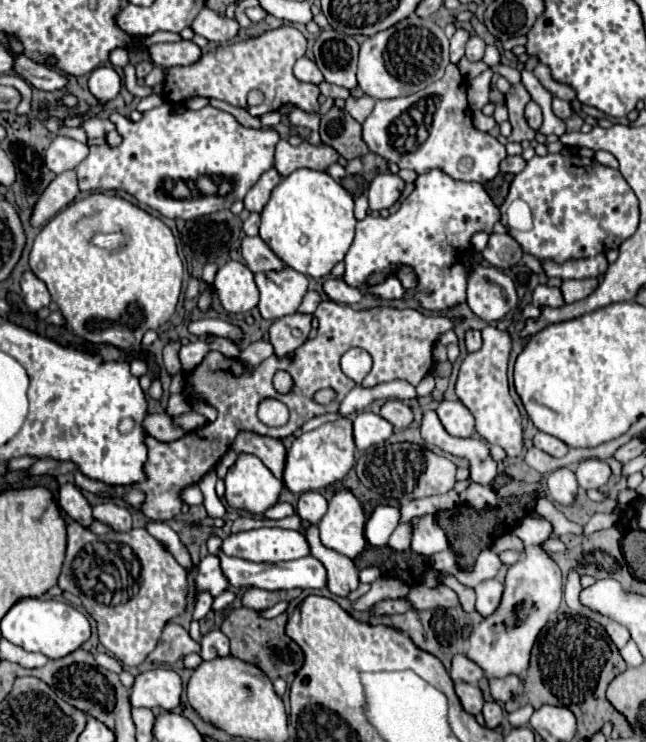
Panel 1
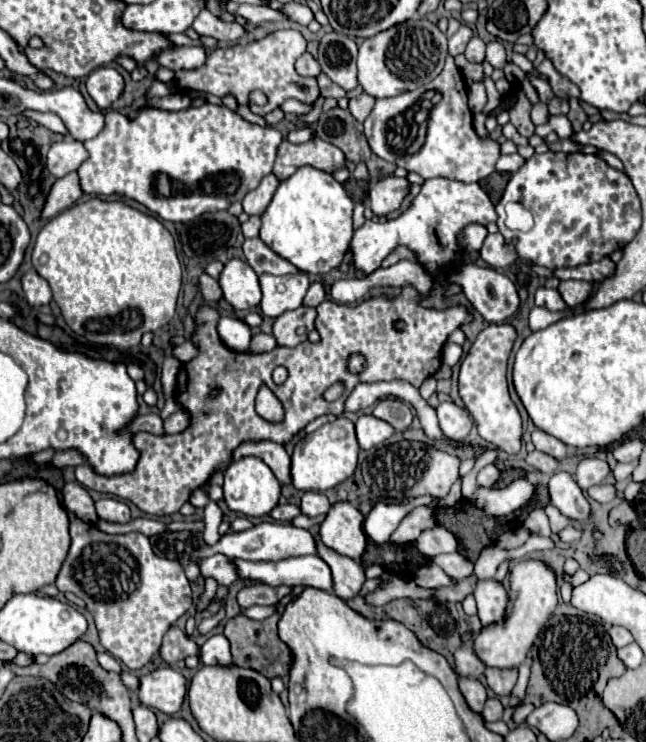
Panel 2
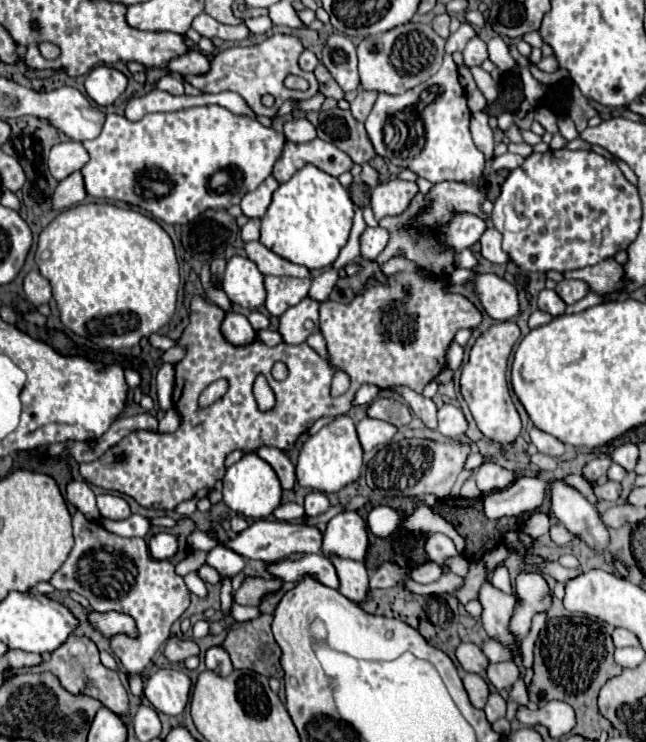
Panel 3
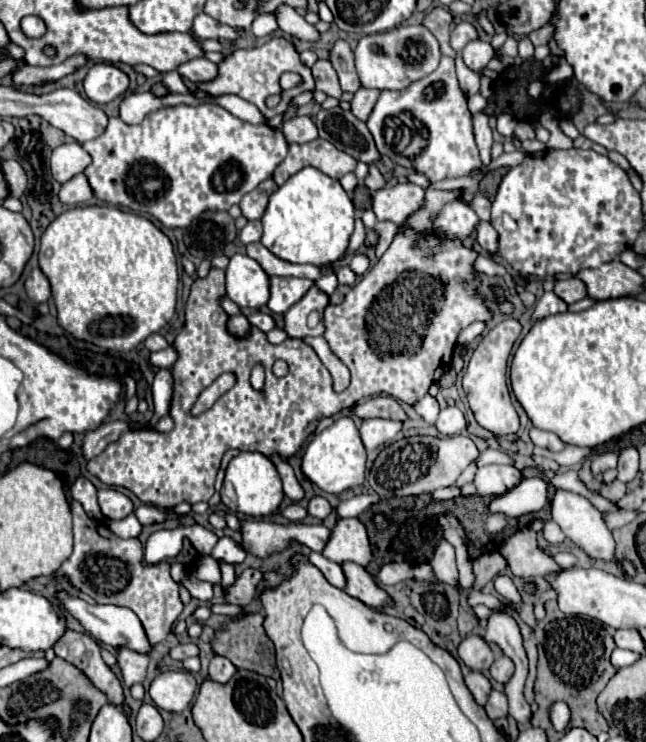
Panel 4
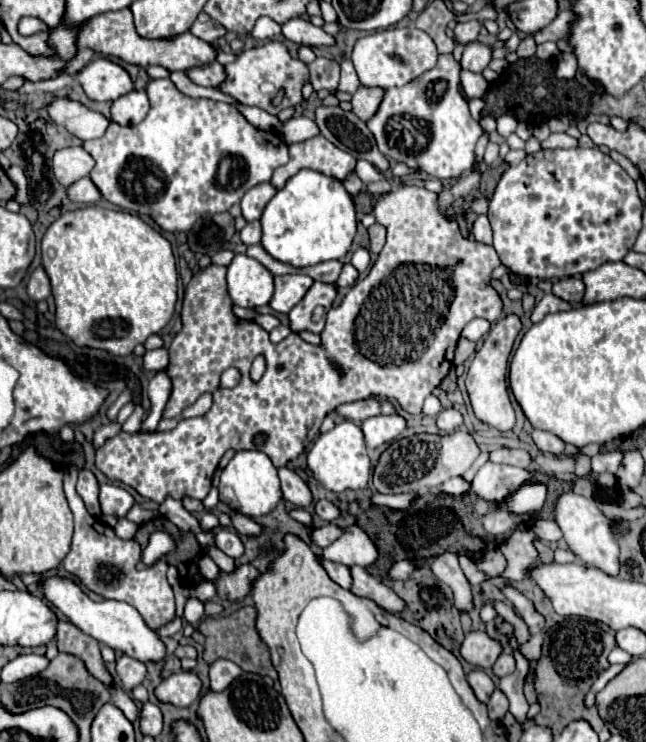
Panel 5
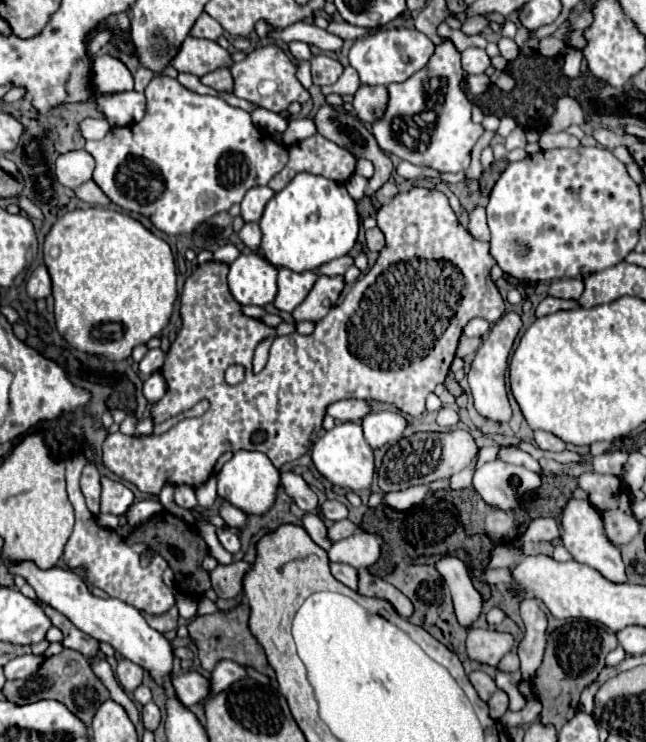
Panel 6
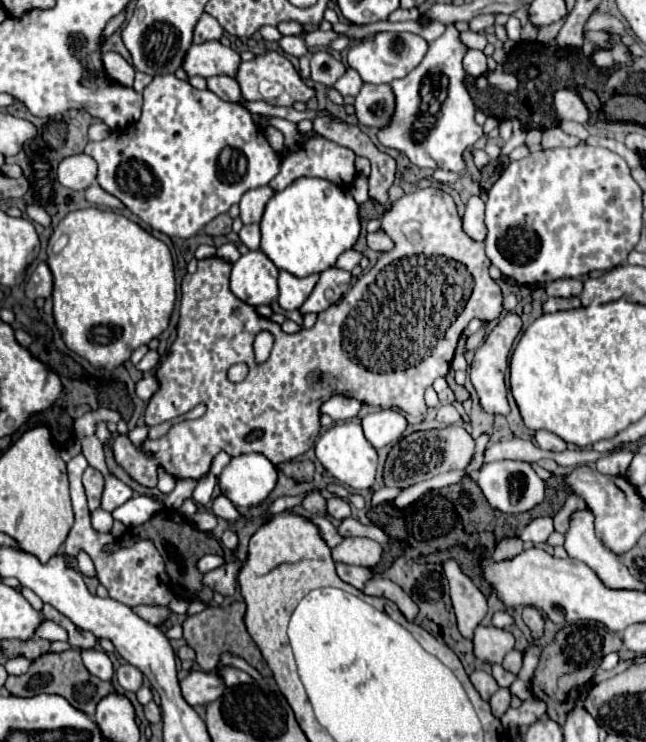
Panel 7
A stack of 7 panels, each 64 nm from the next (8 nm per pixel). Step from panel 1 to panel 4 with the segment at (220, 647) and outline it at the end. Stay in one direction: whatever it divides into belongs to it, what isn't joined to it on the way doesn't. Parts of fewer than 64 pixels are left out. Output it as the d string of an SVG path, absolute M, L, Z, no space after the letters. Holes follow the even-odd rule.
M212 656L212 660L210 660L210 680L218 682L218 684L226 684L236 672L238 672L238 668L230 660L224 660L222 656Z

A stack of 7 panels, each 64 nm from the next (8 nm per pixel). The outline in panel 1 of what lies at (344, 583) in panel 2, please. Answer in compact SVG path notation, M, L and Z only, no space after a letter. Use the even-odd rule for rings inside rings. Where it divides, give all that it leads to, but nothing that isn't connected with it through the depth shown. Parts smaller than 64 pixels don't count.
M316 526L306 528L306 536L312 548L312 556L316 556L328 570L328 590L334 596L348 596L352 590L356 590L360 580L358 580L358 570L354 562L348 556L326 548L318 538Z

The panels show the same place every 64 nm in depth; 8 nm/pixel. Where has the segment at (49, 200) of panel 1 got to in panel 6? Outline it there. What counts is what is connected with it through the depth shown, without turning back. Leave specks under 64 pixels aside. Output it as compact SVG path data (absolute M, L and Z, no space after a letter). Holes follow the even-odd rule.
M88 180L80 188L76 188L76 196L92 206L108 206L110 204L110 198L98 188L98 184L94 180Z

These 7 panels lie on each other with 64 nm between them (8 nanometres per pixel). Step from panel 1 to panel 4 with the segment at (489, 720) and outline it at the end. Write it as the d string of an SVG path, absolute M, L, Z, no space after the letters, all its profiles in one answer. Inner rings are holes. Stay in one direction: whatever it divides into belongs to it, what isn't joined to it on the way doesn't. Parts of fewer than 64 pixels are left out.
M492 690L490 698L488 698L488 704L486 704L486 712L492 720L508 716L508 698L506 698L506 694L502 694L498 690Z

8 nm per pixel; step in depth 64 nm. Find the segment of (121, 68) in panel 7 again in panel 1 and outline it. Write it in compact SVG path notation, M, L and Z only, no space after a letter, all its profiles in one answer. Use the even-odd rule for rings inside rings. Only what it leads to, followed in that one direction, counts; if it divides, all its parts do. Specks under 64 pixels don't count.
M100 66L90 72L88 88L98 100L98 108L104 108L106 102L114 100L122 88L122 80L112 66Z

